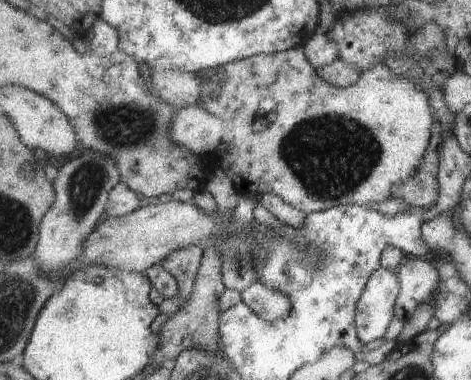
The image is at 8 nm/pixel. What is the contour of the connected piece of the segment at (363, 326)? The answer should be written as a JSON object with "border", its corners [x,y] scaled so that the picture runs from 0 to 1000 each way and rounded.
{"border":[[[807,705],[790,724],[764,784],[756,832],[762,889],[777,905],[828,884],[830,861],[843,847],[839,808],[845,776],[845,713]]]}

